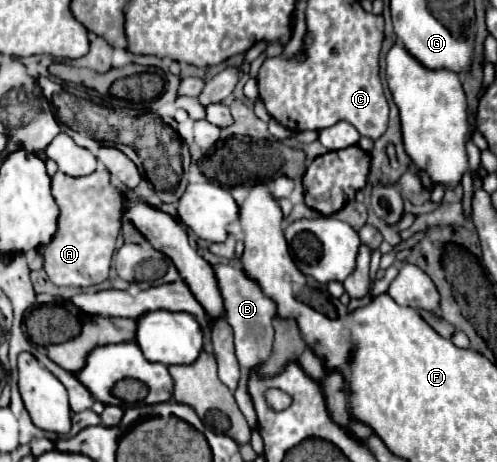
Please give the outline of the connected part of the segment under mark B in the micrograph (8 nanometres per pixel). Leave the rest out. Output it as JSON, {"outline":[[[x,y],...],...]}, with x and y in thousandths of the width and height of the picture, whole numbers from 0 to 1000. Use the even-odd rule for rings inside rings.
{"outline":[[[449,569],[449,574],[433,578],[433,595],[437,595],[437,608],[441,608],[445,639],[453,647],[453,690],[461,695],[461,703],[469,708],[469,721],[473,721],[473,768],[481,777],[485,812],[471,859],[499,920],[511,931],[517,924],[517,900],[497,846],[497,823],[505,799],[529,790],[545,773],[549,721],[553,721],[549,703],[545,703],[545,690],[553,686],[557,665],[541,643],[533,643],[525,634],[521,617],[513,608],[505,608],[485,582]]]}

